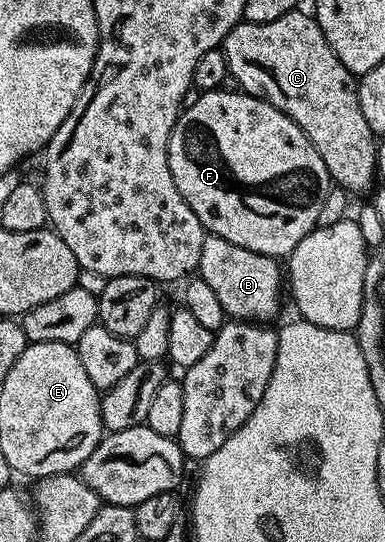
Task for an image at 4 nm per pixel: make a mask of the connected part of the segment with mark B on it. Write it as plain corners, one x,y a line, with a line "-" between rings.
206,236
197,270
199,277
207,280
207,285
214,290
230,319
269,324
281,306
281,290
283,294
283,270
277,266
280,265
276,258
268,258
259,252
247,252
247,248
231,244
231,240

